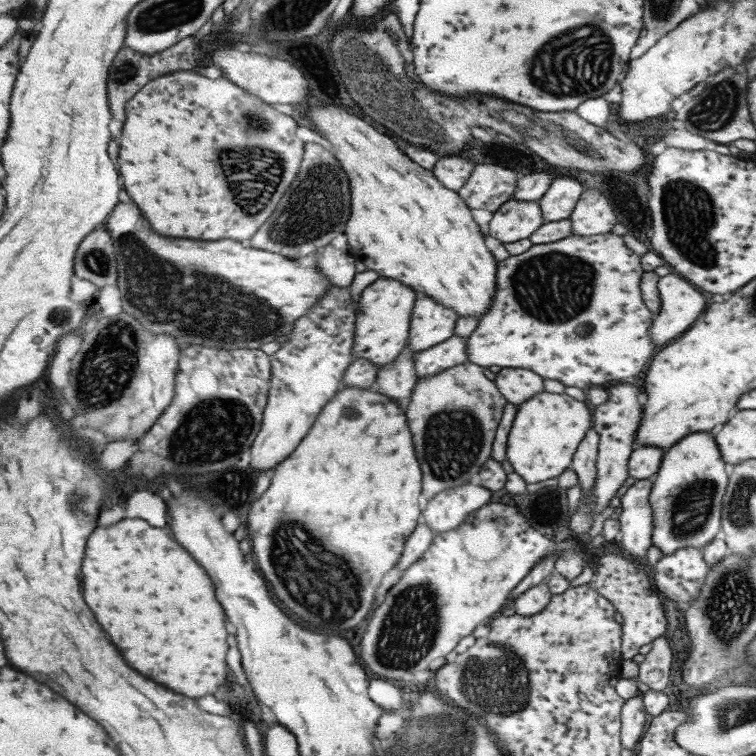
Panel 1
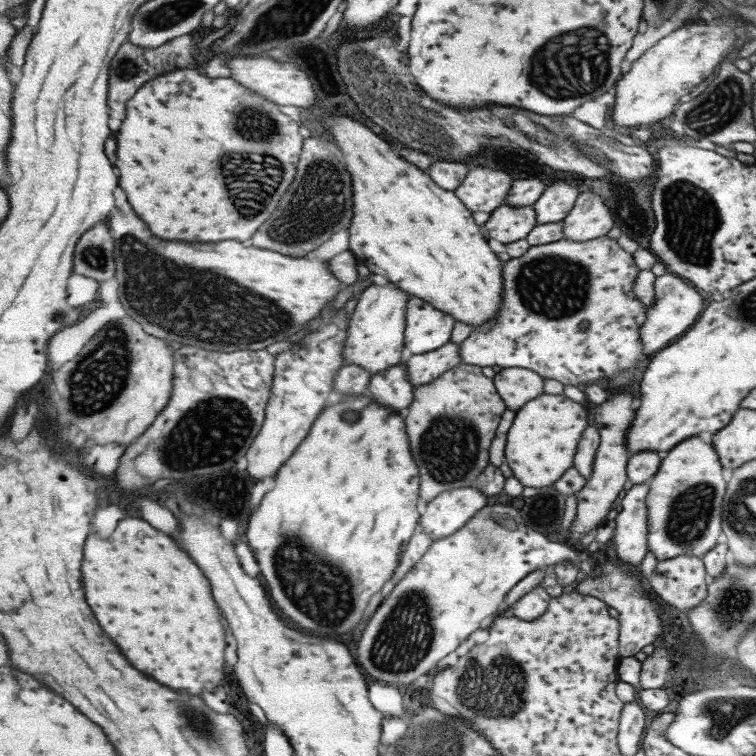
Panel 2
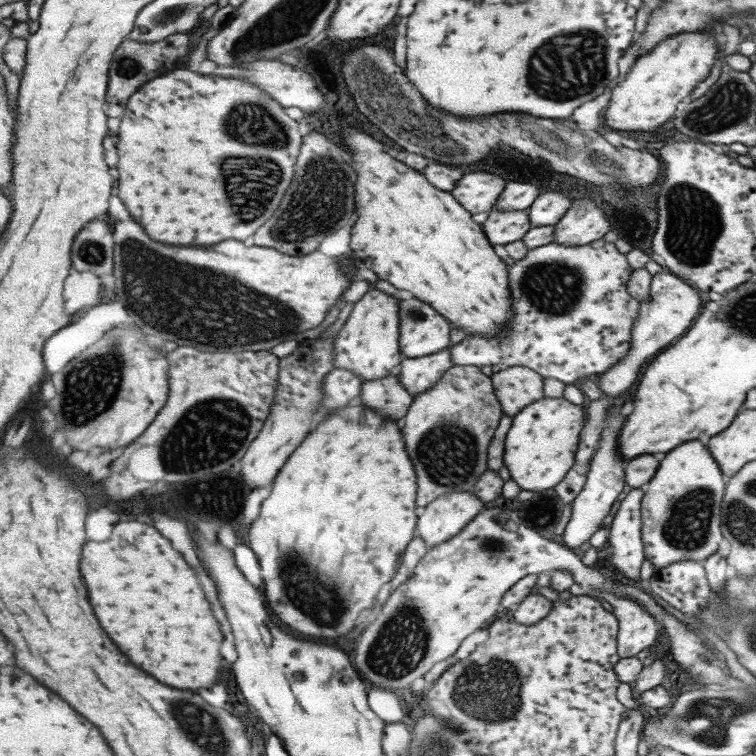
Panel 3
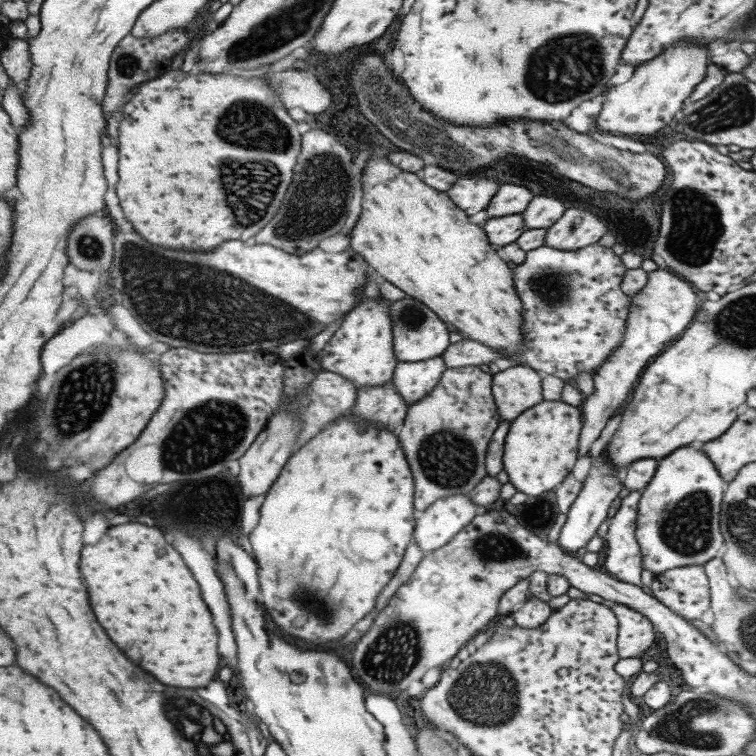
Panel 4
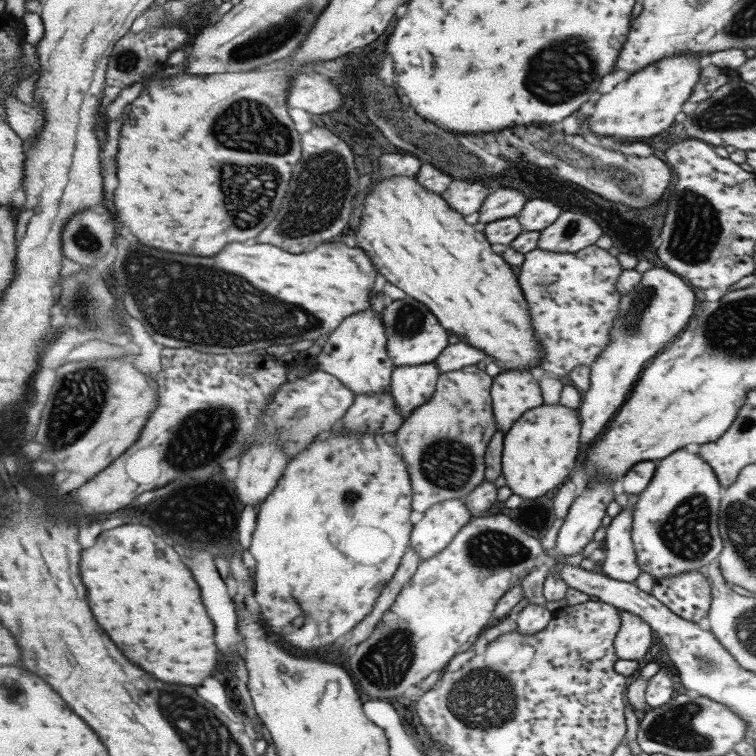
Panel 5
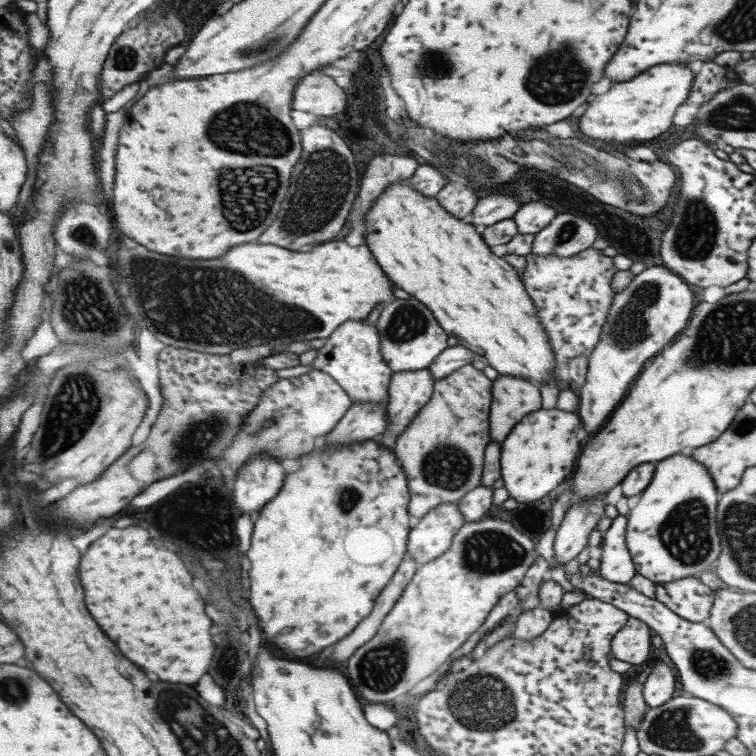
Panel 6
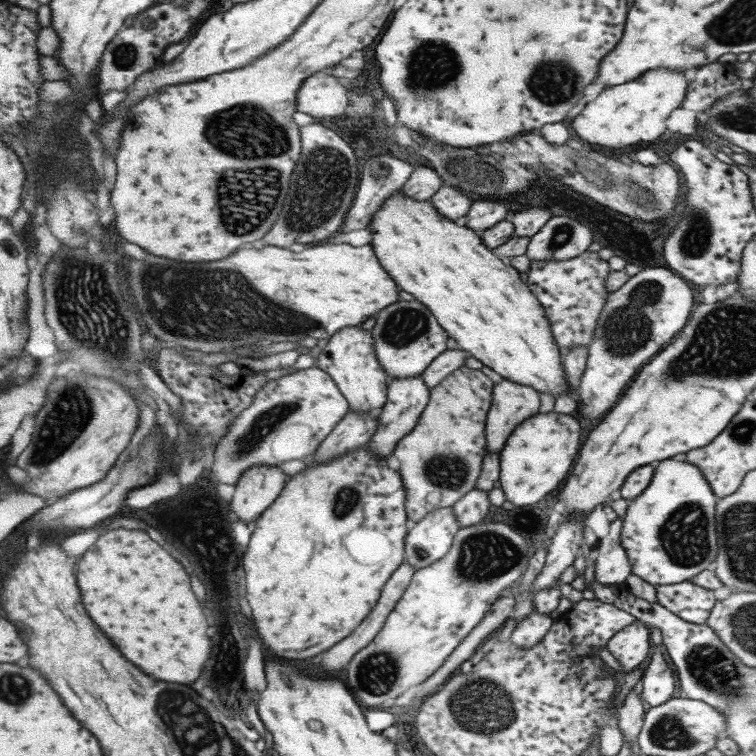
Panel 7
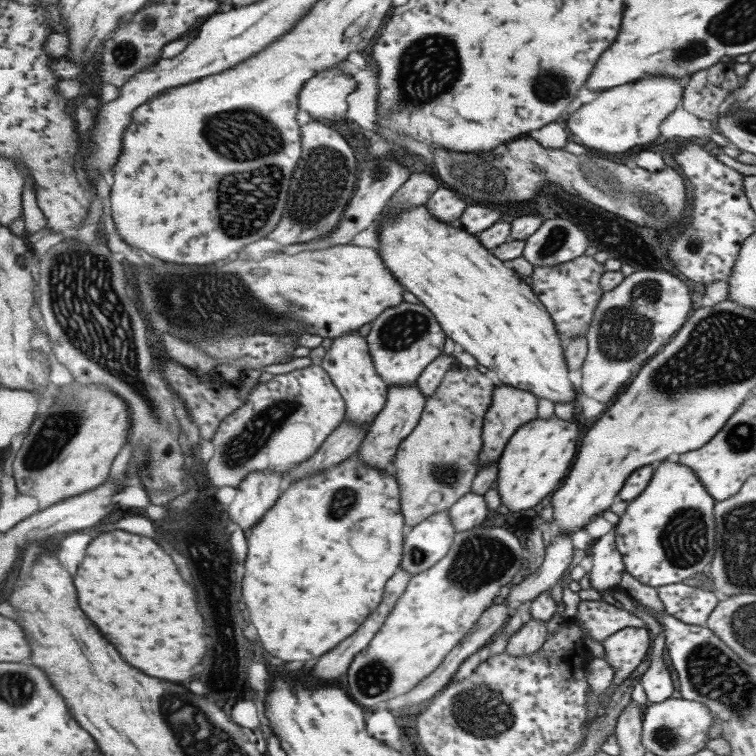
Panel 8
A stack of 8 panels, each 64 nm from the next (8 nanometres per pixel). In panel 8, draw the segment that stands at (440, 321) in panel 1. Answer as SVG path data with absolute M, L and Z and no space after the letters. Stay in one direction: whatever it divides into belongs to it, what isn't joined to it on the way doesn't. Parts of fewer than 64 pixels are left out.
M403 302L401 306L393 306L385 310L373 324L369 334L370 351L376 364L376 369L386 380L387 386L409 386L409 383L417 382L424 370L443 355L445 340L448 334L441 329L433 311L423 304L411 304Z

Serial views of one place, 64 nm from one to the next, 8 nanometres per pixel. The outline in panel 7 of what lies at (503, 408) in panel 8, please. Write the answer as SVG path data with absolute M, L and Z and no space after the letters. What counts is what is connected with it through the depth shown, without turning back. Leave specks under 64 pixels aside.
M503 378L494 386L492 409L488 414L488 452L499 453L512 432L528 418L540 412L539 392L518 382Z

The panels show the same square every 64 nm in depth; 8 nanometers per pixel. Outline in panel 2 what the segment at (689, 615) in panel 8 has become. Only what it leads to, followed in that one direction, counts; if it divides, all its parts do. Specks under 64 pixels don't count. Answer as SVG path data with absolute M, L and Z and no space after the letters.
M678 554L667 560L656 561L646 585L667 604L687 610L705 598L707 578L708 573L701 557Z

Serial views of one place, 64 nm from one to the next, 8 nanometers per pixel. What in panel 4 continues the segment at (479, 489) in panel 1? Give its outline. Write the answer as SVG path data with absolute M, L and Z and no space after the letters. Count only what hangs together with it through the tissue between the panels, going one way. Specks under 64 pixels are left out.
M454 494L434 502L417 520L417 542L425 552L432 553L448 545L482 508L466 494Z

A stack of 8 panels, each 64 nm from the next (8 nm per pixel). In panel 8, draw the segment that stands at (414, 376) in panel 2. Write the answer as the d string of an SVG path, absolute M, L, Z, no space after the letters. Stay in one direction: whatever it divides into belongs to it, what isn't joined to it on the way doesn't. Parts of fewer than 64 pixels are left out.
M417 382L408 385L390 388L384 410L376 416L370 425L370 431L357 452L357 455L362 456L362 461L365 461L369 466L387 470L389 462L393 462L393 458L396 458L405 437L408 437L416 429L421 420L428 399L419 390Z

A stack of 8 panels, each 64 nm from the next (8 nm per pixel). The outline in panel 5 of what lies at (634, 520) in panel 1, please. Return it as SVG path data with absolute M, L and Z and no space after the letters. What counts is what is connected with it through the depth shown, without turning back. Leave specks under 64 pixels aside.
M626 505L609 524L605 537L606 557L602 564L602 572L611 578L623 582L634 583L642 572L631 538L634 523L634 507Z

